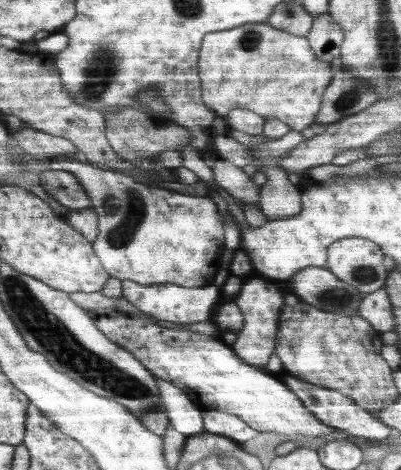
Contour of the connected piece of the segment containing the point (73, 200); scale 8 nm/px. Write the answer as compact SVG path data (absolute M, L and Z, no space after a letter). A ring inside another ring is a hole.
M51 169L40 178L42 187L60 203L74 210L92 209L92 197L76 173Z

